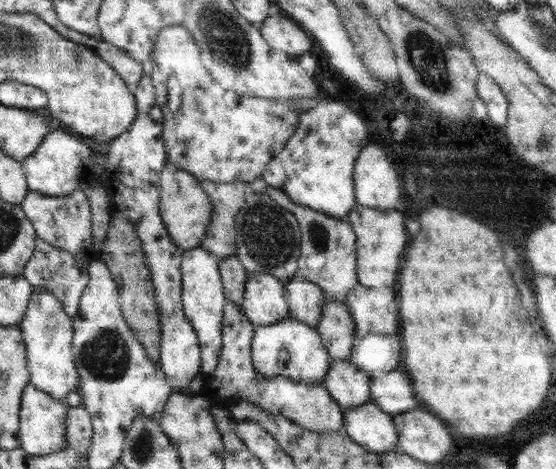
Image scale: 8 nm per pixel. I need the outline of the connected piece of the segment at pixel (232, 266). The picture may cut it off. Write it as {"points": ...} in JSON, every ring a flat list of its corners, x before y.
{"points":[[236,254,219,261,219,271,224,287,224,296,234,304,243,304,247,270,242,266]]}

